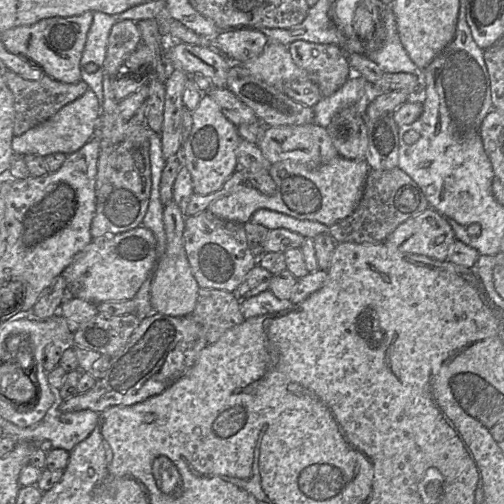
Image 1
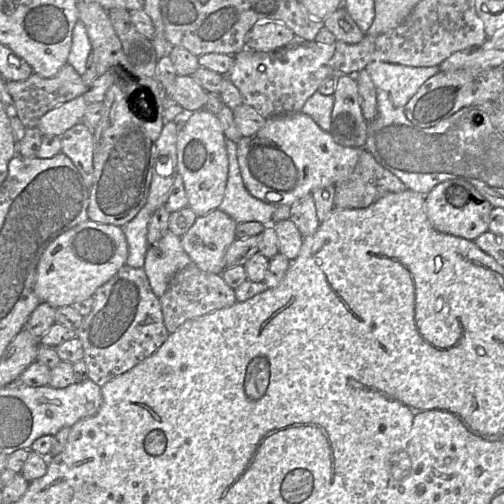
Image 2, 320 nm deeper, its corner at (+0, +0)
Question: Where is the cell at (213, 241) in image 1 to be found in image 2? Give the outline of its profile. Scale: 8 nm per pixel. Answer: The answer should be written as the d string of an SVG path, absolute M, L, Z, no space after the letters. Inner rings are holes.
M219 209L197 217L181 238L182 246L201 271L221 274L223 258L228 246L236 240L237 223Z

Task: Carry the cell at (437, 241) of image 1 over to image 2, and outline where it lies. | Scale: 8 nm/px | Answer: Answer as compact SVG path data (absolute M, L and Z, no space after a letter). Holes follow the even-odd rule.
M462 179L443 181L425 195L426 215L435 230L472 241L488 231L492 208L470 183Z

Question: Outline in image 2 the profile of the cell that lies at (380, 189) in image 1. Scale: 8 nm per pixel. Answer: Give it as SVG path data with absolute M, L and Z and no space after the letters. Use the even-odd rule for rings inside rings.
M363 150L349 178L335 185L334 208L364 209L387 194L406 189L397 176Z

